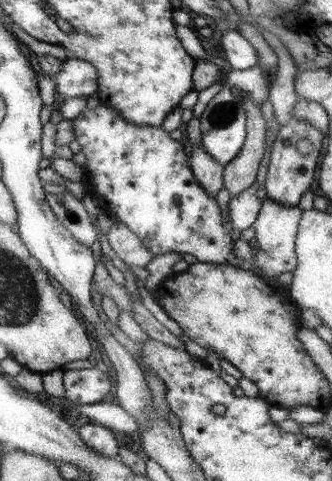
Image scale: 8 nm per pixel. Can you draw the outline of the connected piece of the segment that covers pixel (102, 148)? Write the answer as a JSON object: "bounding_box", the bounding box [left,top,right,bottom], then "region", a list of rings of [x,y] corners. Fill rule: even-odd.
{"bounding_box":[70,103,256,273],"region":[[[101,103],[96,106],[94,109],[88,109],[84,107],[76,117],[72,117],[70,119],[72,121],[73,135],[74,140],[78,142],[80,145],[80,152],[86,158],[86,162],[83,166],[86,166],[84,169],[83,183],[86,183],[87,189],[90,191],[91,196],[94,201],[98,203],[98,207],[100,207],[100,213],[112,213],[114,215],[115,221],[123,223],[126,225],[126,228],[130,230],[130,232],[134,233],[134,236],[138,237],[138,240],[150,250],[152,253],[152,257],[158,254],[164,253],[190,253],[193,255],[198,262],[202,263],[211,263],[216,264],[218,266],[222,264],[228,264],[230,266],[234,266],[236,268],[242,268],[244,270],[248,270],[254,273],[256,267],[252,265],[252,261],[242,261],[242,259],[238,259],[234,253],[232,253],[232,242],[234,242],[228,230],[228,226],[225,228],[222,225],[222,214],[220,208],[218,207],[214,198],[210,197],[210,195],[206,195],[206,191],[198,185],[198,181],[194,179],[194,175],[192,175],[192,171],[190,171],[190,167],[188,166],[188,158],[184,154],[184,149],[179,145],[178,141],[173,140],[168,136],[168,132],[163,131],[160,126],[158,127],[150,127],[150,125],[132,125],[128,121],[124,121],[110,105],[102,105]]]}

